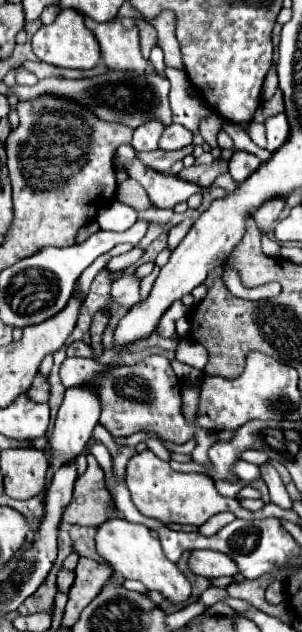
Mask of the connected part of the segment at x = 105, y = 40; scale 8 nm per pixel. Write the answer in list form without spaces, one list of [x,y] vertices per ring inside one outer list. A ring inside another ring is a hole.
[[[89,16],[83,18],[85,18],[85,26],[99,40],[101,58],[109,70],[137,72],[139,76],[155,74],[155,66],[151,64],[151,60],[143,58],[139,50],[139,34],[131,18],[111,20],[105,24],[99,24]]]

